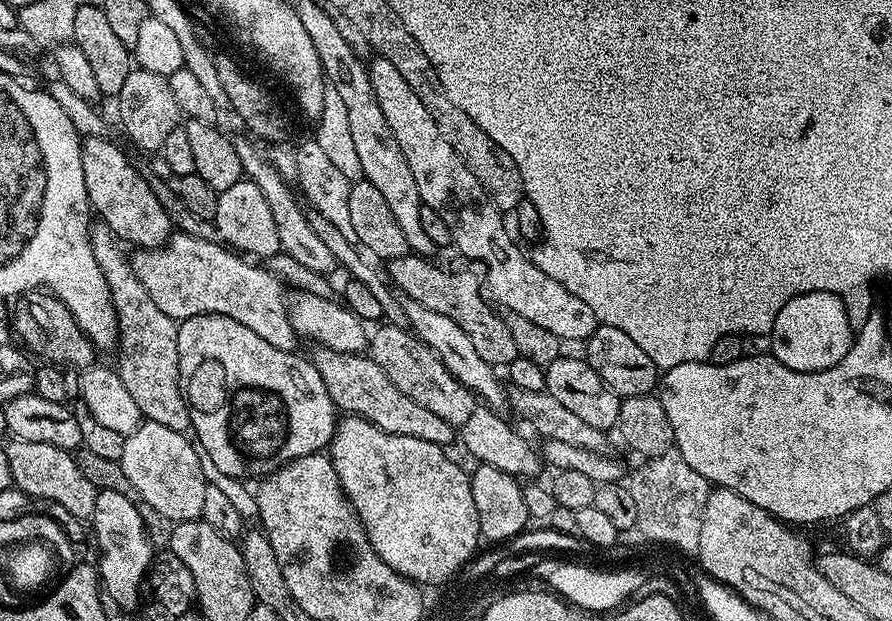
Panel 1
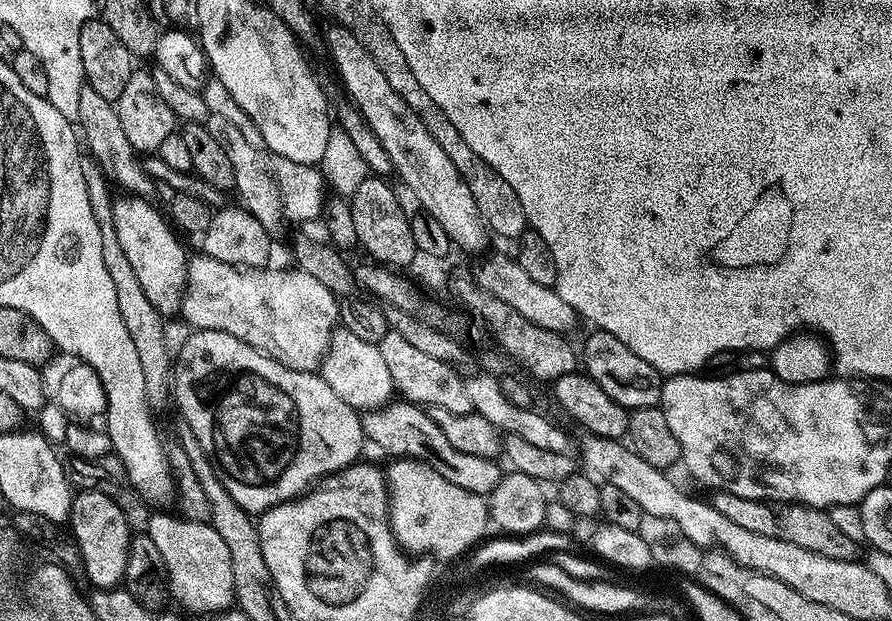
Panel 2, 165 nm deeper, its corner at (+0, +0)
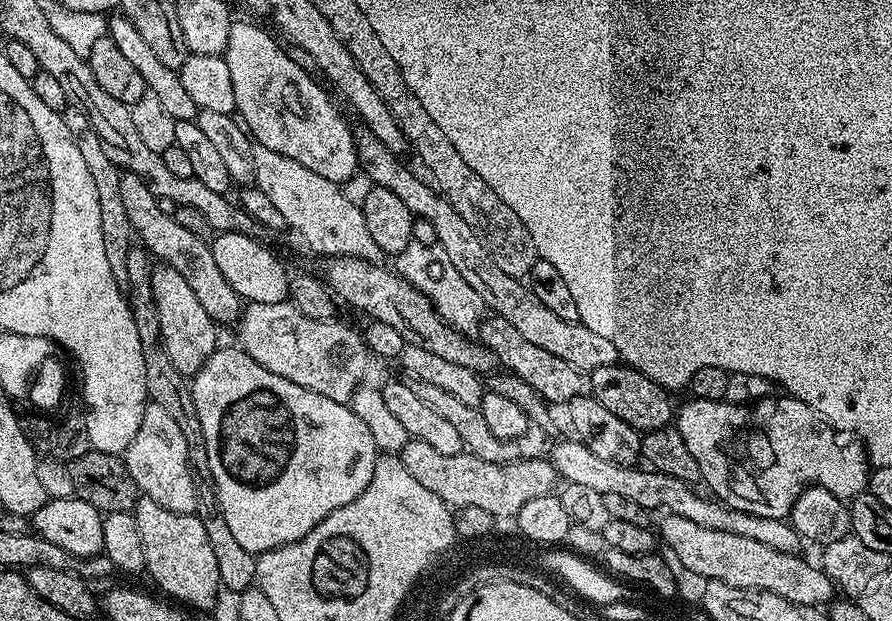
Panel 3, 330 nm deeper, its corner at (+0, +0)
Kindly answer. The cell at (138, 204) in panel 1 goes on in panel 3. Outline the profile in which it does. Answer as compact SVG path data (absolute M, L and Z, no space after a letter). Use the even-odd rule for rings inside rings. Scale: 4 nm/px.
M161 263L153 267L152 285L154 306L158 310L158 323L162 325L162 342L166 346L166 354L170 354L170 362L174 362L174 370L181 372L185 378L191 378L218 347L217 325L202 308L197 295L190 290L189 283L170 265Z

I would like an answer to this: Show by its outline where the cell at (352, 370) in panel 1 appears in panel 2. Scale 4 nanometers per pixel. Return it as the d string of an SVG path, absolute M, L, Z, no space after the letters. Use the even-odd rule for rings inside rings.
M407 402L396 403L386 404L383 410L363 413L364 434L369 445L377 444L382 451L389 452L389 457L392 458L420 460L423 464L429 464L431 468L438 470L438 474L442 474L442 478L454 482L454 486L462 486L462 490L470 490L470 494L487 497L496 489L502 475L502 469L499 468L496 460L478 458L478 454L462 454L462 450L454 450L454 446L450 446L450 441L446 439L446 434L438 430L438 422L434 422L434 418L430 418L421 405Z

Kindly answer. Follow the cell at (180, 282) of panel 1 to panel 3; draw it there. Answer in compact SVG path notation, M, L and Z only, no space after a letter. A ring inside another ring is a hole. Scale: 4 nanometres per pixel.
M288 300L248 304L241 311L238 319L238 327L240 326L238 344L247 356L254 358L254 362L278 374L278 378L286 378L306 390L314 390L326 398L334 398L334 402L339 404L348 404L356 389L365 379L364 371L368 368L370 351L359 331L355 332L350 325L339 324L338 321L339 319L336 318L315 320L307 317Z

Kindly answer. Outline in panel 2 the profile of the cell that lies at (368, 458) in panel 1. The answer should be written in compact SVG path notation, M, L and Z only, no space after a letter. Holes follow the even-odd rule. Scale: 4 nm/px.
M396 458L386 468L388 492L390 499L390 515L392 532L403 540L403 545L411 549L434 546L434 528L442 528L442 512L488 512L487 499L478 494L470 494L470 490L462 490L462 486L454 486L438 470L420 460ZM416 530L416 538L412 536Z

